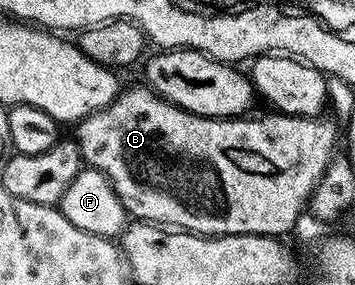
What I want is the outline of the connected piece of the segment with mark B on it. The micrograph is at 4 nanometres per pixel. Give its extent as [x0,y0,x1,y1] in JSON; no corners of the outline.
[75,88,337,237]

